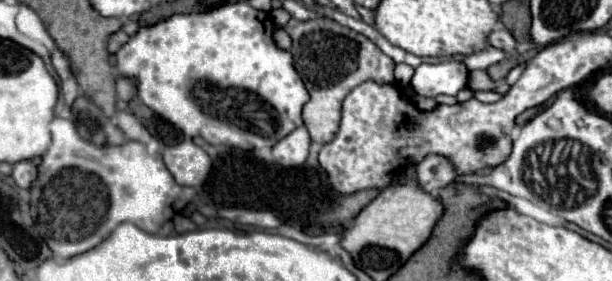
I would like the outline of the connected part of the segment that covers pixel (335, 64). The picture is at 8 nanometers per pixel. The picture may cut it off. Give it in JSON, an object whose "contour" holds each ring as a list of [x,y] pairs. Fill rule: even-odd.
{"contour":[[[292,18],[286,26],[286,32],[292,38],[290,52],[294,56],[294,66],[310,92],[310,102],[304,106],[302,118],[314,142],[326,144],[336,136],[342,118],[342,100],[352,88],[356,88],[366,80],[374,80],[378,84],[394,84],[394,66],[396,66],[394,60],[388,58],[384,52],[380,52],[366,36],[346,26],[340,26],[330,18],[314,18],[306,22]]]}

